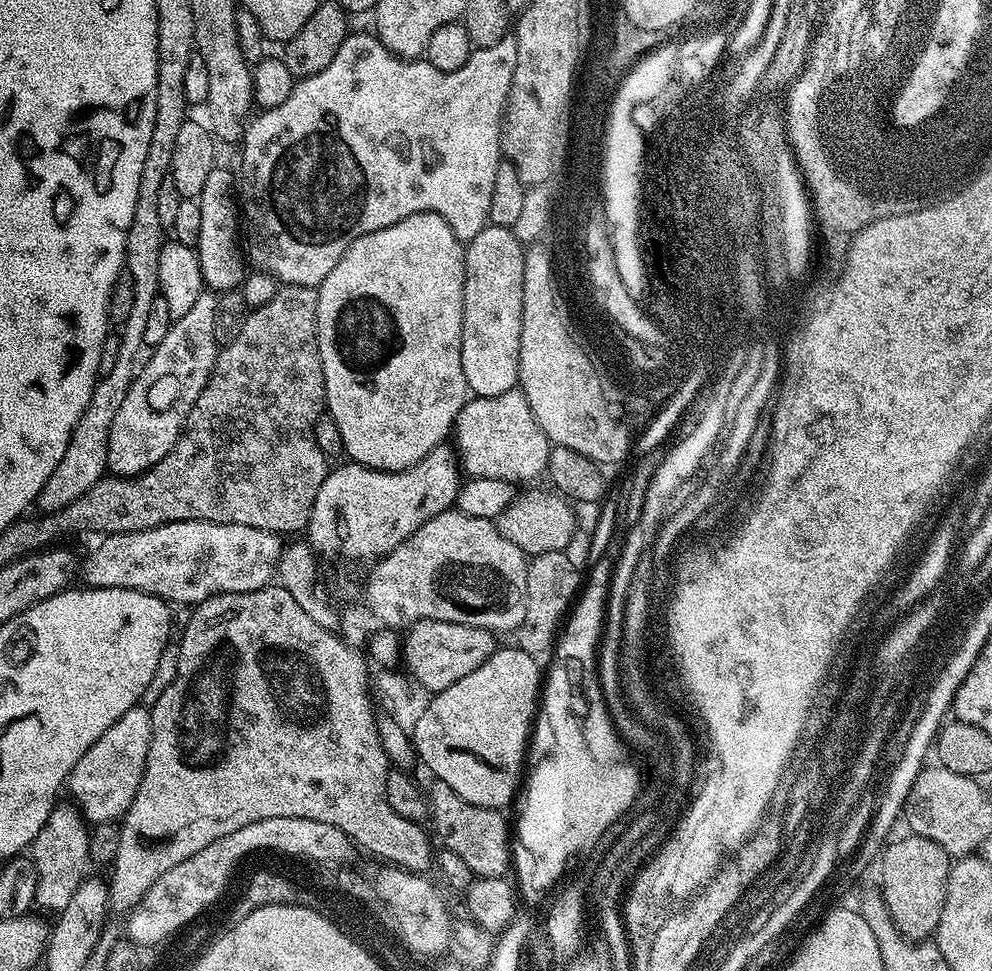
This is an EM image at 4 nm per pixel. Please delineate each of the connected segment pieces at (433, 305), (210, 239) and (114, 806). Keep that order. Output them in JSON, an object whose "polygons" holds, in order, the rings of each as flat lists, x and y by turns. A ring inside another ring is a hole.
{"polygons":[[[419,212,413,216,402,218,398,222,394,222,394,226,386,226,374,230,370,234,366,234,362,238,354,241,348,249,342,254,342,258,338,262,338,266,334,266,334,270,330,270,330,274,326,274,326,278,321,282,318,289,318,310,316,311,316,333,318,334,318,354,322,358,322,374,324,375,324,403,326,405,327,415,334,418,334,422,338,426,338,434,342,434,342,446,344,447,344,456,353,464,361,464,367,468,373,468,379,472,401,472,403,468,414,466,422,458,426,458,426,454,430,454,430,450,434,450,439,444,445,443,449,439,450,433,453,431,458,414,462,410,462,406,470,399,468,383,466,382,466,374,462,374,462,322,464,321,464,248,462,241,452,233,452,227,442,219,438,214,433,212]],[[217,166,212,168,202,194,196,198,198,204,198,246,196,253,199,258,201,281,214,292,233,291,244,281,246,260,240,241,240,217,238,196,236,193,236,176]],[[136,705,110,726,75,763,66,781,66,788,70,790,71,799,87,823,112,822,123,817,141,785,151,733,151,711,143,705]]]}

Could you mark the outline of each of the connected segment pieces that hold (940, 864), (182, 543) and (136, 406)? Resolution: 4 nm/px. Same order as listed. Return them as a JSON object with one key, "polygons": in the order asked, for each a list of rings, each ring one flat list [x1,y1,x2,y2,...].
{"polygons":[[[913,834,905,835,901,840,893,839,878,857,878,892,883,896,884,905,897,930,910,941,924,942,935,933,939,918,942,917,950,857,938,842]],[[205,520,170,522,137,532,110,532,103,539,85,560,83,557,79,565,79,579,84,579,81,581,87,587,138,590,157,596,159,600,167,600,173,605,188,604,187,606,201,604,218,594,249,592,268,587,277,575,282,549,281,537,275,532,258,530,254,526,219,524]],[[201,291,193,308,187,314,182,314,182,318,173,320,166,338,162,338,162,342,151,349,152,357,145,362,144,373,141,371,132,381,126,398,122,399,122,406,114,416,113,425,110,426,107,471,111,475,121,478,139,476,147,468,162,462,166,454,170,454,174,442,184,431,184,423,188,421,194,402,198,402,198,394,202,394,216,365,218,345,214,338,215,313,216,296,211,291]]]}

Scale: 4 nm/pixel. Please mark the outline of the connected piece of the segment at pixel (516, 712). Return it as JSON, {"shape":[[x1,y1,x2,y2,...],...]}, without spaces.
{"shape":[[515,646,497,647,496,653,478,670,466,674,466,678,458,678,454,686,446,686,446,690,435,693,424,709,419,709,416,725,411,737,415,755,432,771,435,779,446,782,458,798,470,802,474,806,507,809,507,804,517,799,522,777,526,772,524,751,528,748,528,735,534,731,537,716,537,703,541,699,542,668,520,648]]}

